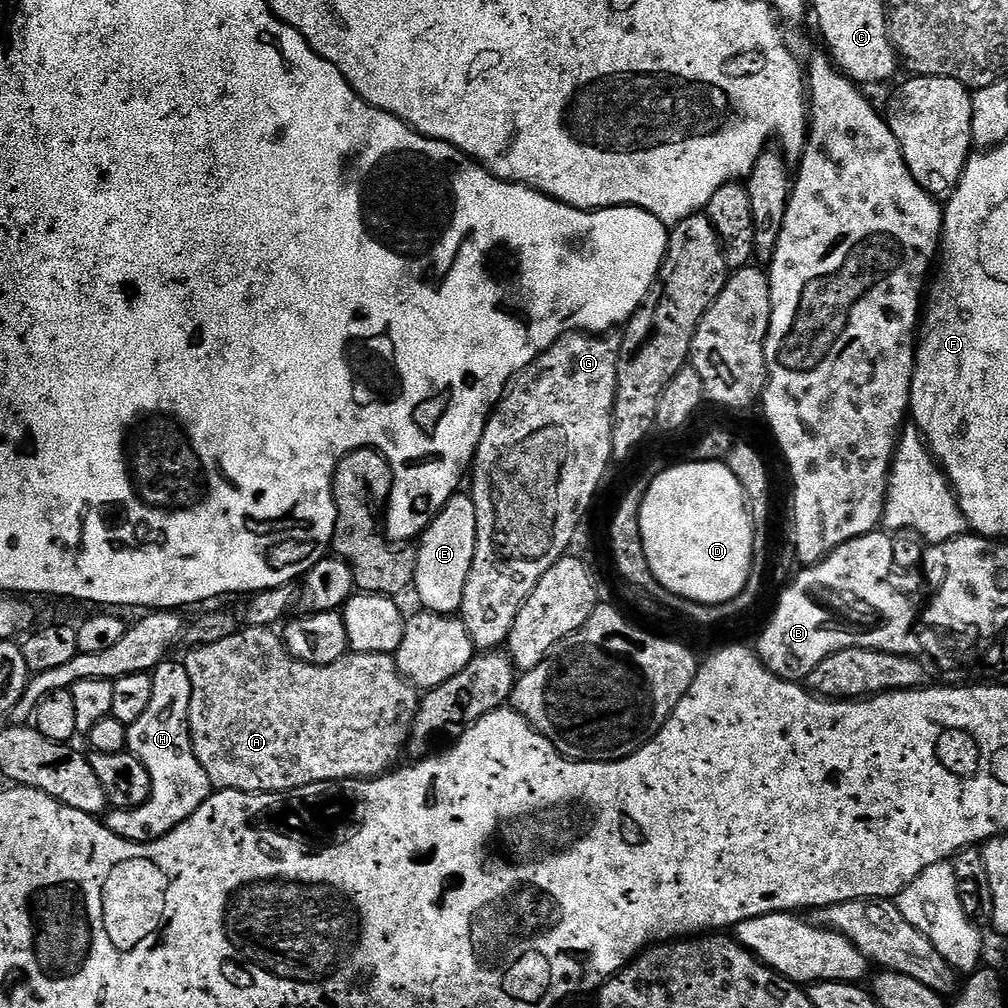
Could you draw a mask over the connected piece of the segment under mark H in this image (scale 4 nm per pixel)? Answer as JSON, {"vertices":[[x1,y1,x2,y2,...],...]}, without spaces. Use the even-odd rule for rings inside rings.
{"vertices":[[165,658,151,673,154,682,154,695,150,698,150,706,138,718,138,722,128,725,127,751,138,758,142,766,149,771,152,782,152,796,142,806,127,814,112,814,107,817,109,830,118,834,118,838,129,840,135,844,149,844,161,840,171,834,178,825,190,819,208,801,214,789,206,770,202,770,202,762,194,754,192,735,190,734,190,702,192,701,192,683,186,666,179,660]]}

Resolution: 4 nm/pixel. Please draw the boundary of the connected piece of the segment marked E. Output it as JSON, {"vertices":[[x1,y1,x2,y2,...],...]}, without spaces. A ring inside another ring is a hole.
{"vertices":[[457,494,450,497,444,509,433,518,431,526,419,537,414,592,420,595,424,603,421,605,427,611,437,612,439,616,459,613,466,582,470,578,470,566,476,560,477,534,476,501,471,495]]}

